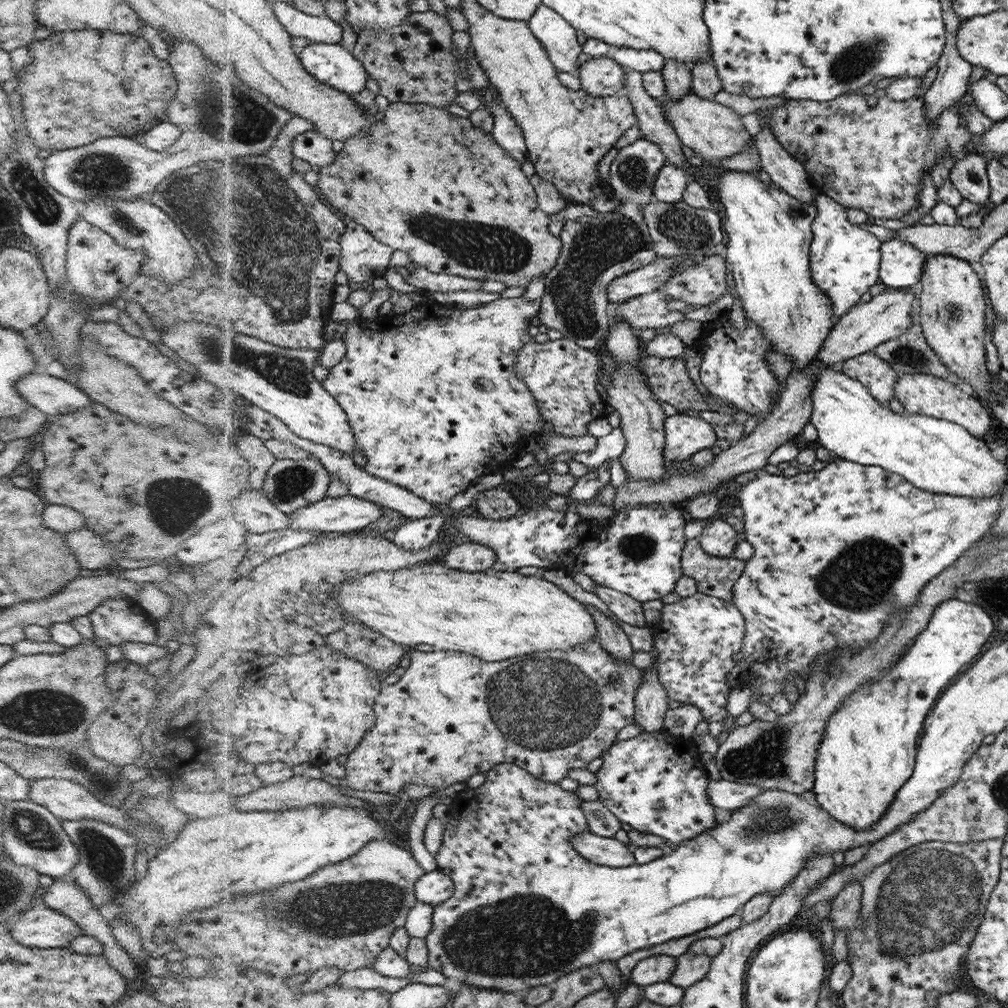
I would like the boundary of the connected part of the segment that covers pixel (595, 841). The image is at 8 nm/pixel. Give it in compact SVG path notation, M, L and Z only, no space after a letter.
M590 831L572 837L570 843L584 858L600 866L623 867L635 864L632 848L613 837L604 837Z

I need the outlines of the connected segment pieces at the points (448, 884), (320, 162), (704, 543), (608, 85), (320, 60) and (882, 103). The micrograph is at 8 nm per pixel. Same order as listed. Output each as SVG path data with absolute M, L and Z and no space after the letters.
M442 870L427 872L417 884L417 897L438 906L449 901L456 892L455 880Z
M318 130L302 133L294 141L293 153L302 160L307 160L317 169L330 166L337 161L339 153L334 150L334 141Z
M722 520L704 527L702 534L697 539L703 551L720 558L734 552L734 546L738 542L736 530L728 522L722 522Z
M609 56L590 58L579 67L581 88L592 95L612 96L625 86L626 74L623 66Z
M312 42L299 50L304 66L318 80L358 96L368 86L371 74L353 51L334 43Z
M859 91L844 93L832 101L818 102L814 100L788 99L785 104L756 110L760 120L764 119L772 129L778 142L794 158L796 154L796 134L798 134L798 154L802 156L802 164L807 172L812 172L812 164L824 168L822 186L817 186L820 193L841 203L845 208L860 209L869 214L869 218L882 220L901 220L908 216L921 204L920 192L924 185L925 172L937 164L940 158L960 158L966 155L972 145L974 134L965 126L965 118L961 118L961 110L966 105L974 105L969 91L946 111L937 116L937 120L929 119L926 113L924 98L914 97L896 102L886 95L878 98L876 104L869 106L867 96L860 96Z

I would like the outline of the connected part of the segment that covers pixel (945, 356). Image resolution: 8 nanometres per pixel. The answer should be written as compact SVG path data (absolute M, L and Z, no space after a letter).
M944 254L931 255L922 274L920 322L925 338L942 362L960 378L960 384L980 399L988 398L986 370L986 302L984 288L972 264Z

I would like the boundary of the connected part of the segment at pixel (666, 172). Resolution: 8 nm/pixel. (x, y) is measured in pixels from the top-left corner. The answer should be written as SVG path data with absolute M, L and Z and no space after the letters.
M666 164L657 174L653 202L676 203L682 201L684 191L692 176L683 168Z

